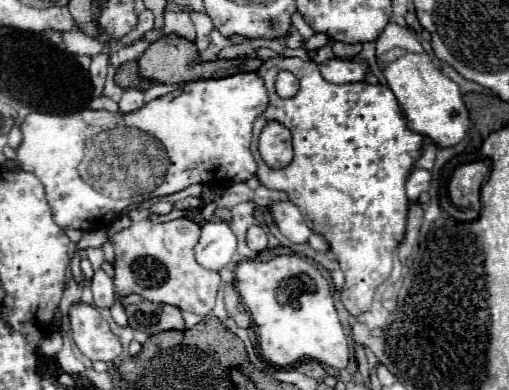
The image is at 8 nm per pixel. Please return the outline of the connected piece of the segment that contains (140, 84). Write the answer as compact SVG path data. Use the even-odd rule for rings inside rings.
M125 62L119 66L117 74L115 74L115 84L121 88L139 88L139 90L147 90L151 86L151 82L143 80L137 74L137 62Z

